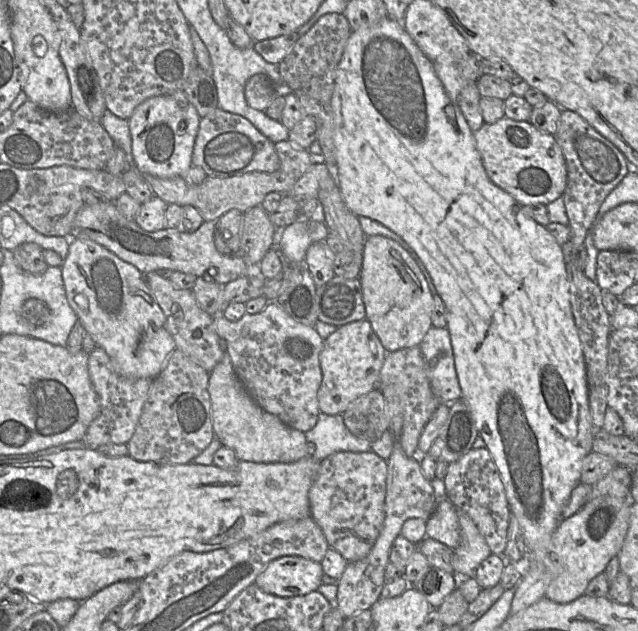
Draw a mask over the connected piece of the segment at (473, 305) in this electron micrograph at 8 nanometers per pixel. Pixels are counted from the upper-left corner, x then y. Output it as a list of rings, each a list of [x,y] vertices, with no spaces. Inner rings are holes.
[[[388,17],[382,21],[377,26],[362,28],[360,30],[354,31],[351,33],[350,37],[347,40],[343,56],[339,62],[337,71],[336,71],[336,79],[334,84],[334,92],[331,100],[332,107],[332,117],[334,122],[334,145],[335,145],[335,156],[336,156],[336,165],[327,166],[330,172],[330,176],[335,180],[337,186],[339,187],[341,196],[348,207],[348,209],[358,216],[365,216],[372,220],[375,220],[398,236],[400,236],[406,243],[410,245],[410,247],[416,252],[424,266],[428,270],[434,286],[437,290],[438,295],[441,297],[445,307],[446,307],[446,318],[447,325],[446,328],[450,333],[455,369],[459,381],[459,385],[462,391],[462,397],[466,400],[469,405],[475,426],[479,435],[482,437],[486,444],[486,448],[490,452],[493,460],[497,466],[499,471],[501,480],[503,482],[506,498],[509,504],[509,508],[511,514],[517,519],[520,527],[523,530],[525,540],[528,545],[528,561],[529,561],[529,569],[527,573],[522,577],[520,582],[515,587],[514,598],[511,603],[510,614],[518,613],[532,604],[536,603],[538,600],[545,597],[545,592],[550,584],[550,571],[548,567],[544,564],[544,560],[546,556],[549,554],[549,545],[551,542],[552,534],[557,529],[560,521],[562,520],[562,511],[568,503],[571,493],[573,489],[580,483],[582,466],[585,457],[592,451],[593,446],[593,438],[594,438],[594,428],[591,420],[591,413],[589,408],[589,393],[588,393],[588,384],[586,377],[586,366],[583,355],[583,350],[581,346],[581,341],[579,338],[579,334],[577,331],[577,327],[575,325],[574,316],[571,309],[570,303],[570,292],[569,292],[569,282],[567,279],[567,271],[566,265],[564,261],[564,256],[562,252],[562,247],[557,243],[555,238],[548,232],[545,226],[539,224],[531,217],[529,217],[525,212],[523,205],[518,203],[508,192],[501,189],[497,185],[495,185],[487,176],[486,171],[483,167],[481,155],[477,150],[474,133],[470,129],[463,113],[457,104],[452,103],[448,95],[446,94],[444,87],[436,75],[432,62],[424,55],[424,53],[418,48],[418,46],[414,43],[411,37],[407,34],[403,27],[403,23],[398,23],[389,19]]]

